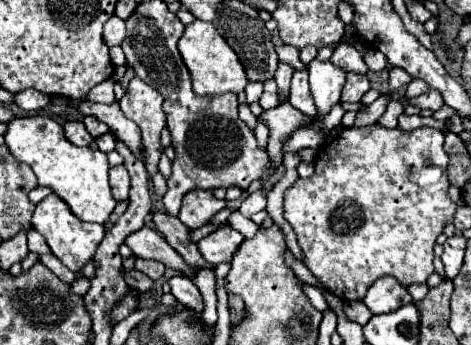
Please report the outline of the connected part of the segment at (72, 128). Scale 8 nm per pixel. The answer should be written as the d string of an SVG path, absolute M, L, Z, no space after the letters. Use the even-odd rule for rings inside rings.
M66 122L64 124L64 136L72 142L72 144L76 144L76 146L88 146L94 138L88 134L88 130L84 128L84 124L82 122Z

